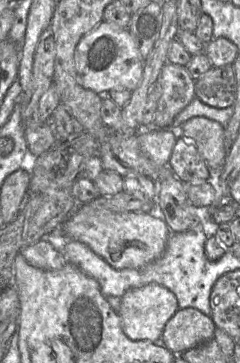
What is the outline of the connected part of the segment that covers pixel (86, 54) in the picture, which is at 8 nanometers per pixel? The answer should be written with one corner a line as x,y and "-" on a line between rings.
102,21
94,30
85,34
75,51
75,71
78,83
100,95
107,95
112,90
135,90
142,80
143,66
144,61
129,30
106,21

